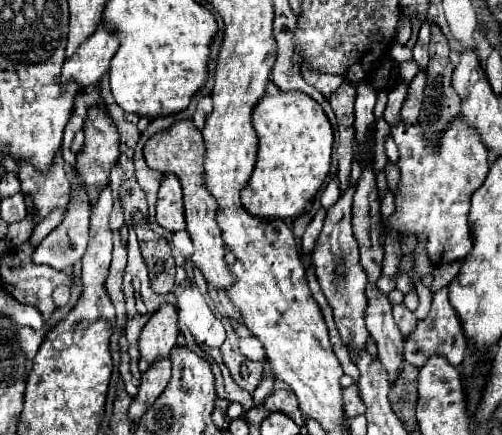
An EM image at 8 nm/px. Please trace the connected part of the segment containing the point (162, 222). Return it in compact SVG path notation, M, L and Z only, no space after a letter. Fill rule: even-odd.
M166 173L164 183L158 191L158 205L156 205L156 221L160 227L168 231L184 231L184 205L182 205L182 187L176 175Z

